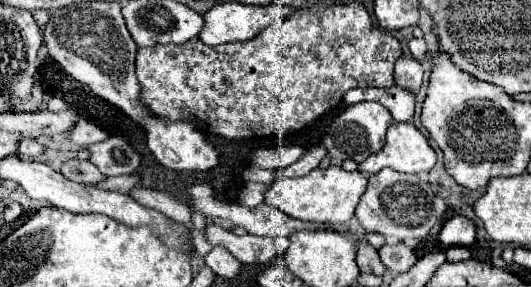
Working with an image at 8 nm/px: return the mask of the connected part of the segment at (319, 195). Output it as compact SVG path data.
M329 165L327 169L313 169L305 177L279 179L265 191L265 203L281 209L285 215L301 221L317 223L345 223L353 217L361 195L367 189L367 175L361 171L345 171L339 165Z

